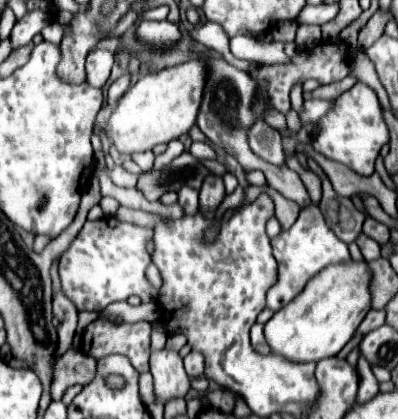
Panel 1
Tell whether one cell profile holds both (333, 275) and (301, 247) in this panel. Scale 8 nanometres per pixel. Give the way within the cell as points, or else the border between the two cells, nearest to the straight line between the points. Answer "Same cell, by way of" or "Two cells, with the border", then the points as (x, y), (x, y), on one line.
Two cells, with the border (285, 306), (292, 302), (292, 300), (295, 300), (296, 296), (300, 295), (306, 284), (320, 270), (329, 265), (348, 263), (351, 259)

